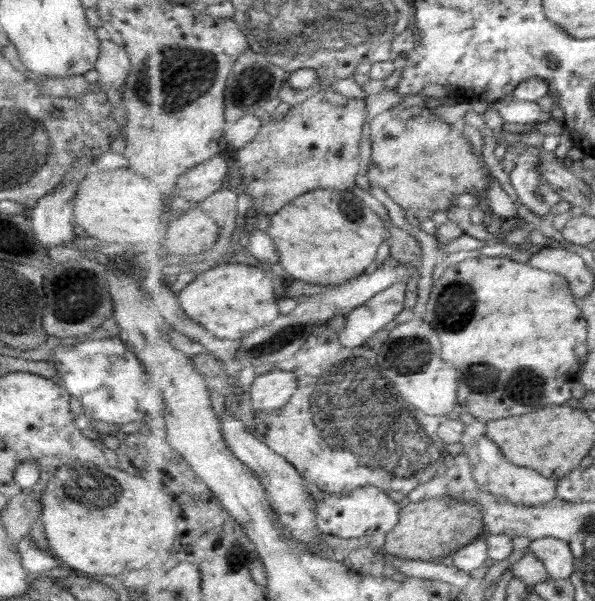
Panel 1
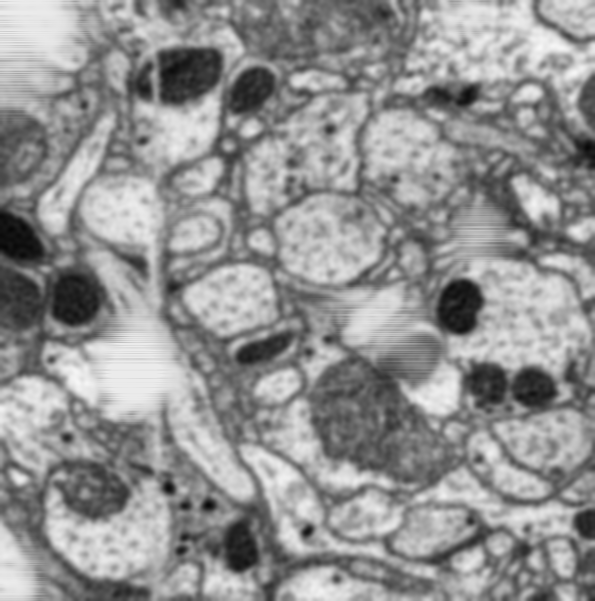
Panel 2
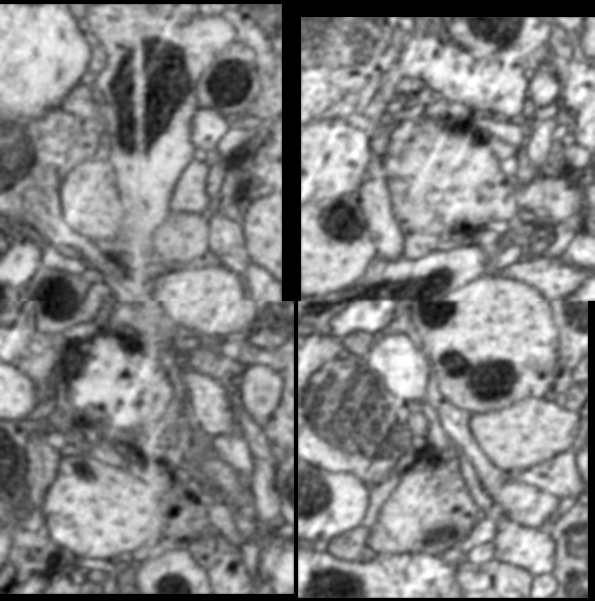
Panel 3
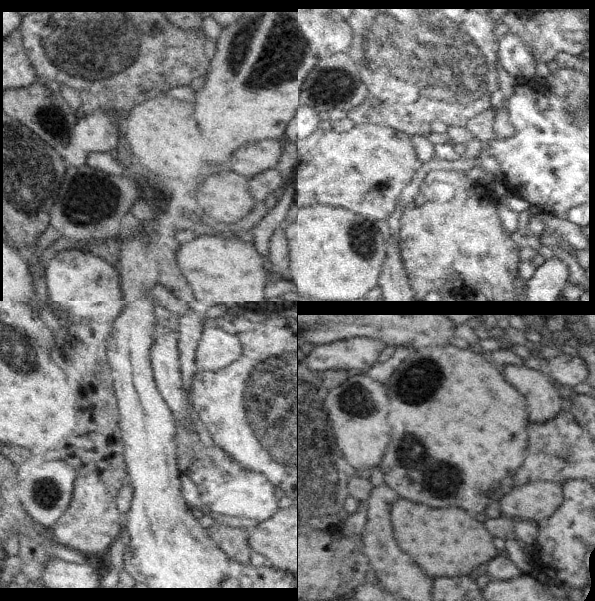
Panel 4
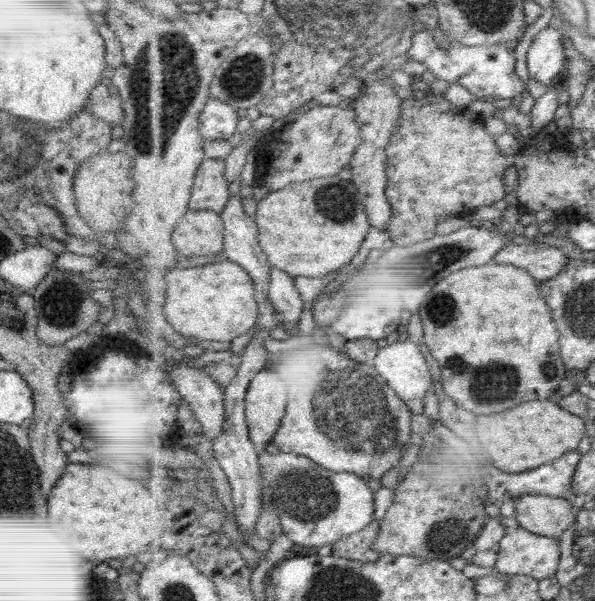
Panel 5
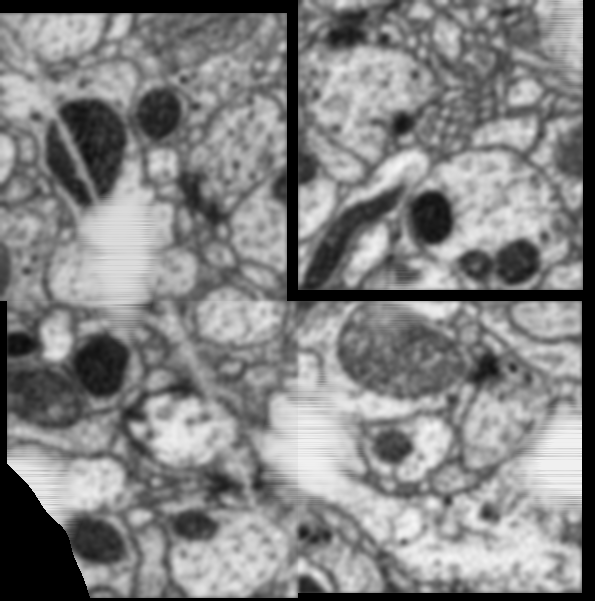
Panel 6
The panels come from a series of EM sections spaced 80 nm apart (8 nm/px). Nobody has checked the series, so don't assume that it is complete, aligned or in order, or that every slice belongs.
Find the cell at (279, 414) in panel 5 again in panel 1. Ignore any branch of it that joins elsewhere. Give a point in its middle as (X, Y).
(271, 391)

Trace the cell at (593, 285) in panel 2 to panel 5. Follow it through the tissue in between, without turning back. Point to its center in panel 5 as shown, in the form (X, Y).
(545, 262)

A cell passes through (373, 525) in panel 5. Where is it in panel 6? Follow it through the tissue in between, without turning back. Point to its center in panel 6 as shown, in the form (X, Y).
(453, 477)

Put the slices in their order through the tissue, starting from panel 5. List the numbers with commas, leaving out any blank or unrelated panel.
5, 3, 6, 4, 1, 2

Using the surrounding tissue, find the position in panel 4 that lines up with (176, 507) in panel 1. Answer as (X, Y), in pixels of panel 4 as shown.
(83, 410)

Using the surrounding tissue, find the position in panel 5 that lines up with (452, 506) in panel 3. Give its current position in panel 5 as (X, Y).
(460, 510)

